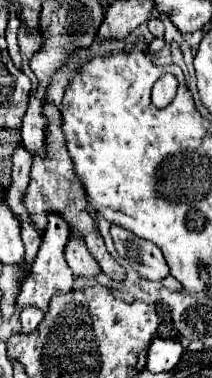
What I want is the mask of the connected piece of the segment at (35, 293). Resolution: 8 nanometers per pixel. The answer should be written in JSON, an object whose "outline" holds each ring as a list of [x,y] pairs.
{"outline":[[[48,214],[48,228],[42,236],[42,244],[40,244],[40,252],[32,264],[32,270],[28,274],[28,278],[24,280],[22,288],[20,288],[20,296],[18,296],[18,306],[36,306],[42,312],[48,312],[48,304],[52,300],[52,296],[56,294],[68,294],[72,292],[72,284],[74,284],[74,276],[72,270],[68,268],[66,260],[64,260],[64,248],[66,242],[70,238],[70,228],[68,224],[56,216],[56,214]]]}

